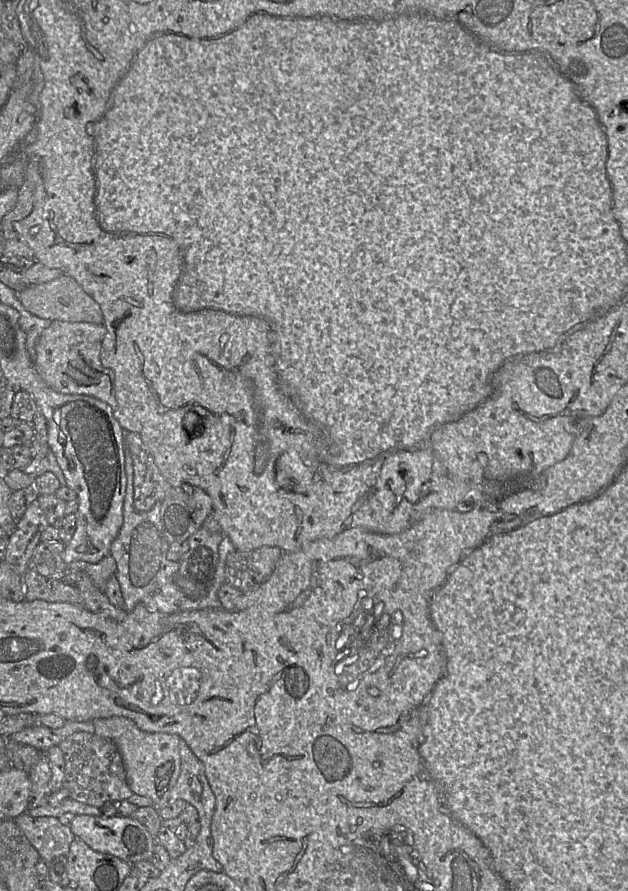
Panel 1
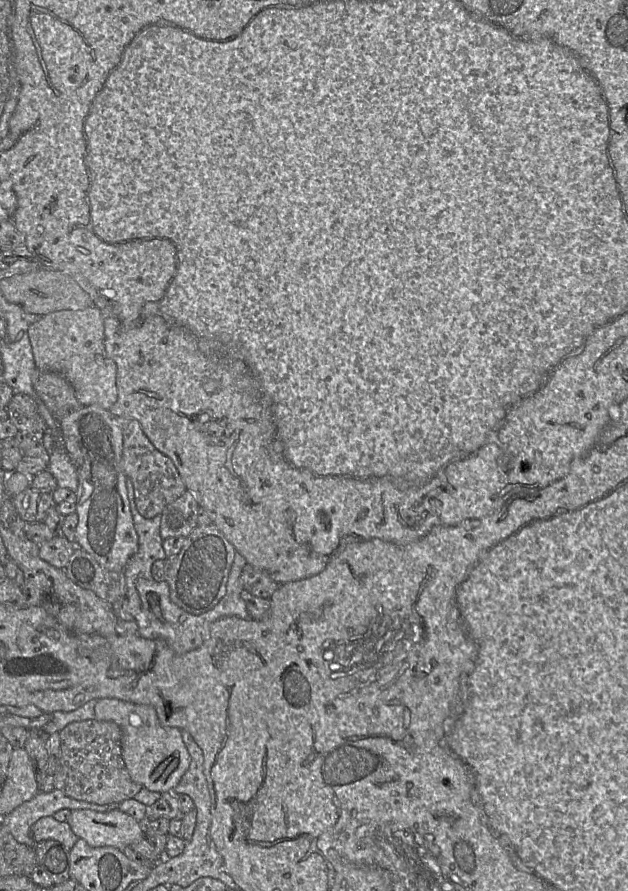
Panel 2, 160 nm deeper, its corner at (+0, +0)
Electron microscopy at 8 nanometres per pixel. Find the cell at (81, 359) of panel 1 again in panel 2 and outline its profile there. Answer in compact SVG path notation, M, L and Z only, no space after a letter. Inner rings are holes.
M95 306L46 314L29 327L28 335L36 368L55 372L67 379L82 406L98 405L106 410L117 401L116 364L107 357L104 321Z

